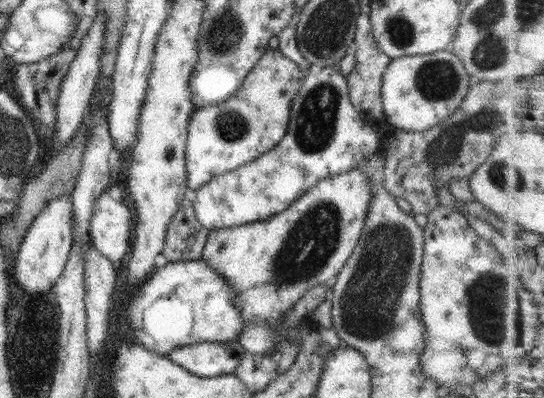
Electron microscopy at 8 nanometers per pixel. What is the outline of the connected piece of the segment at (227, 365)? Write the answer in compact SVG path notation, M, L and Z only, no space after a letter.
M239 340L227 343L200 341L179 346L164 356L198 377L215 377L232 375L246 353Z

